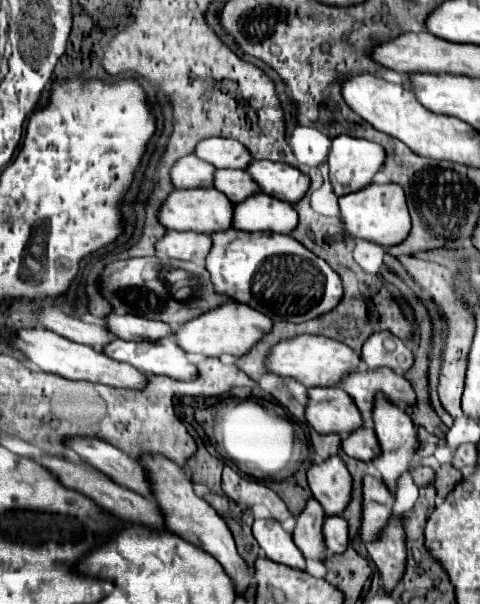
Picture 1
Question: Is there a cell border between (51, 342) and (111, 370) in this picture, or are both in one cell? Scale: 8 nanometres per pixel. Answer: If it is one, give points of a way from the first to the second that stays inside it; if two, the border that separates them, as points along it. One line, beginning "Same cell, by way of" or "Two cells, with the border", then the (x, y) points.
Same cell, by way of (59, 354)

